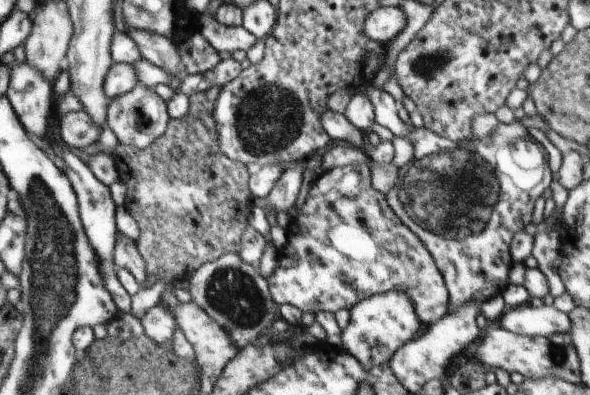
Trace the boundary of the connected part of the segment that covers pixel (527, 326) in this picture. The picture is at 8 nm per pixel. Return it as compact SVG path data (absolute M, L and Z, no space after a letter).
M523 304L511 310L506 309L498 322L505 330L530 337L570 334L571 330L569 316L557 310L554 305L535 308L530 304Z

